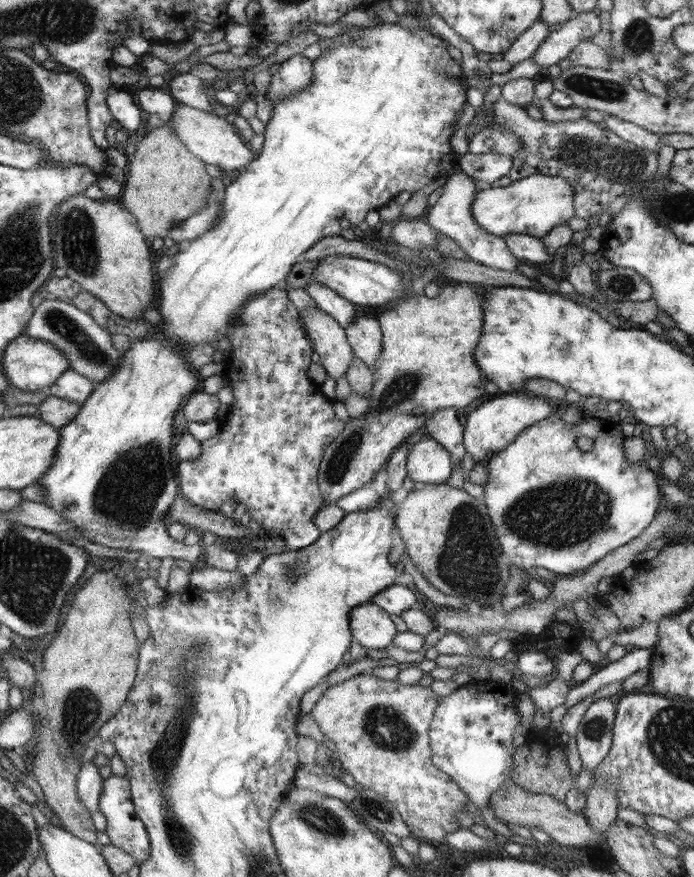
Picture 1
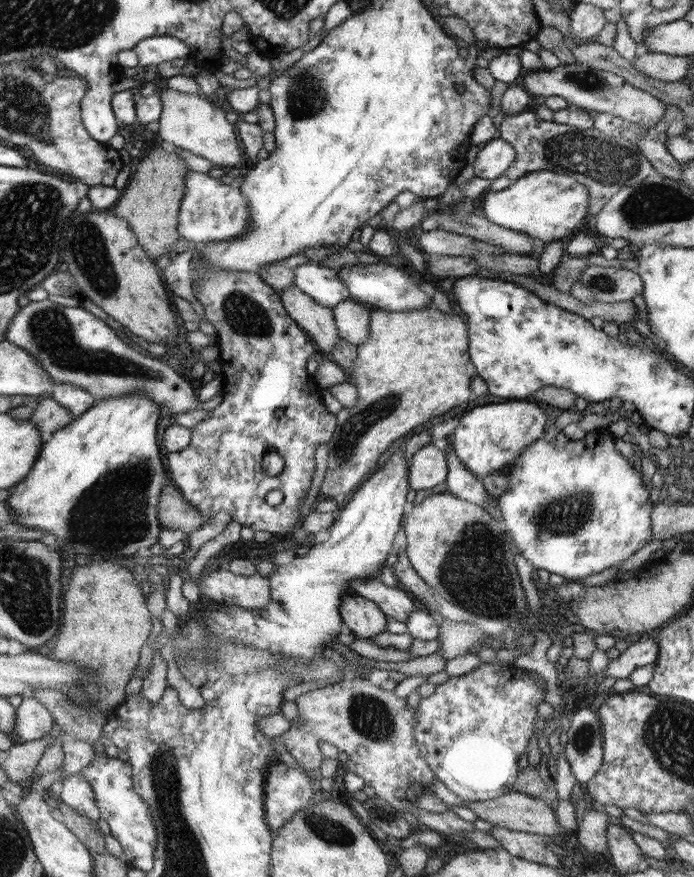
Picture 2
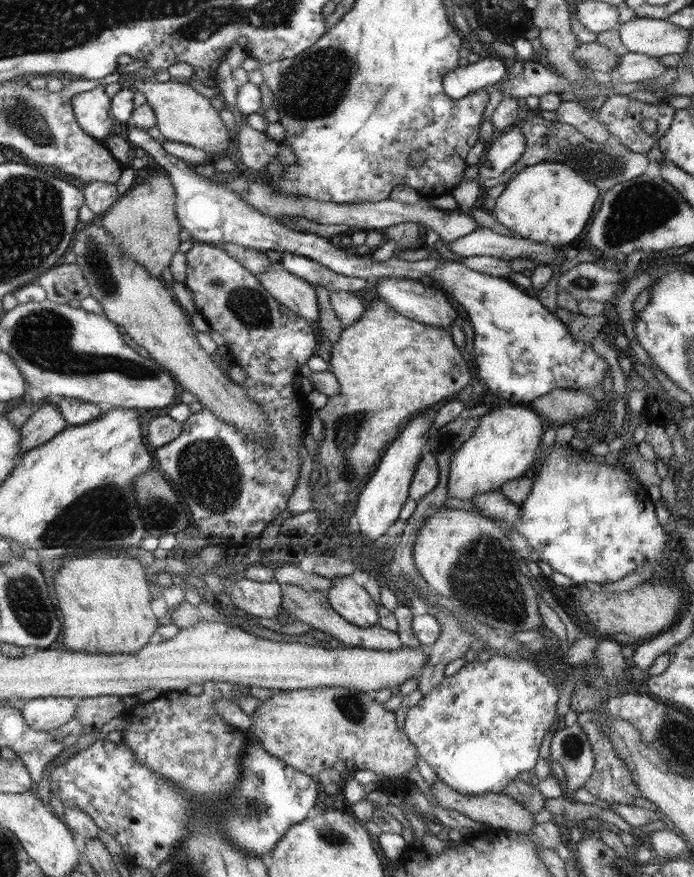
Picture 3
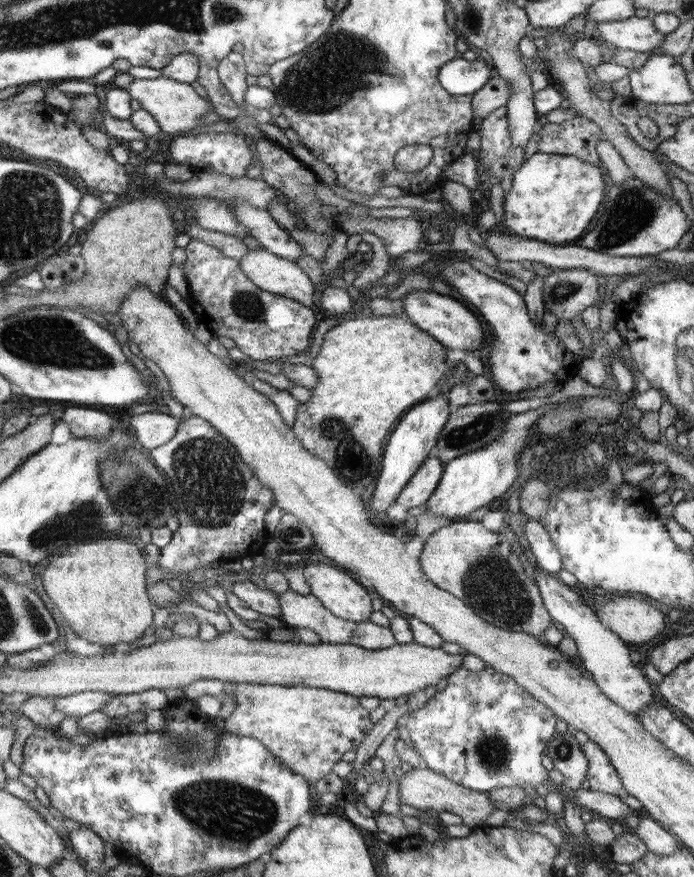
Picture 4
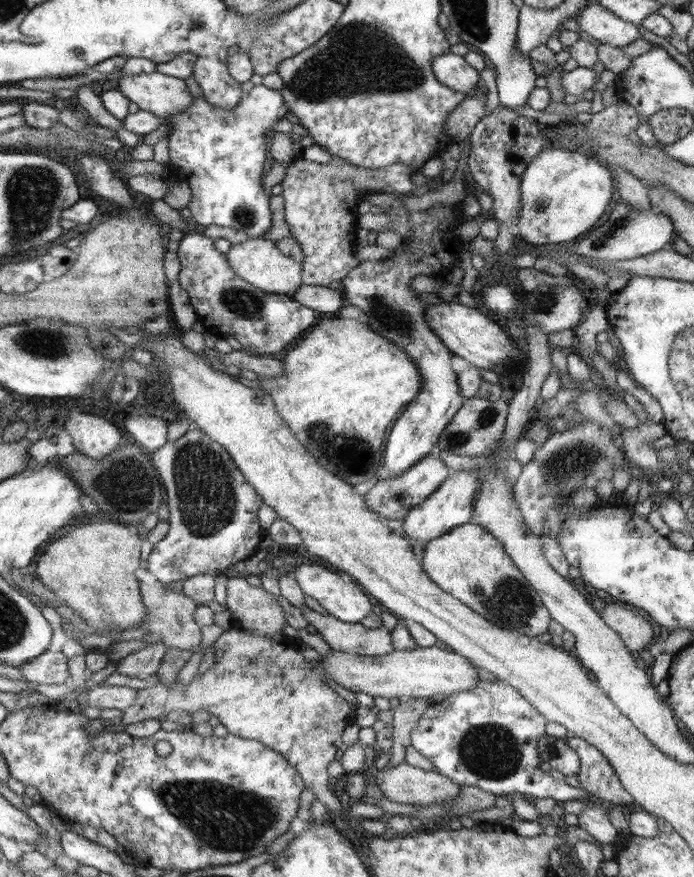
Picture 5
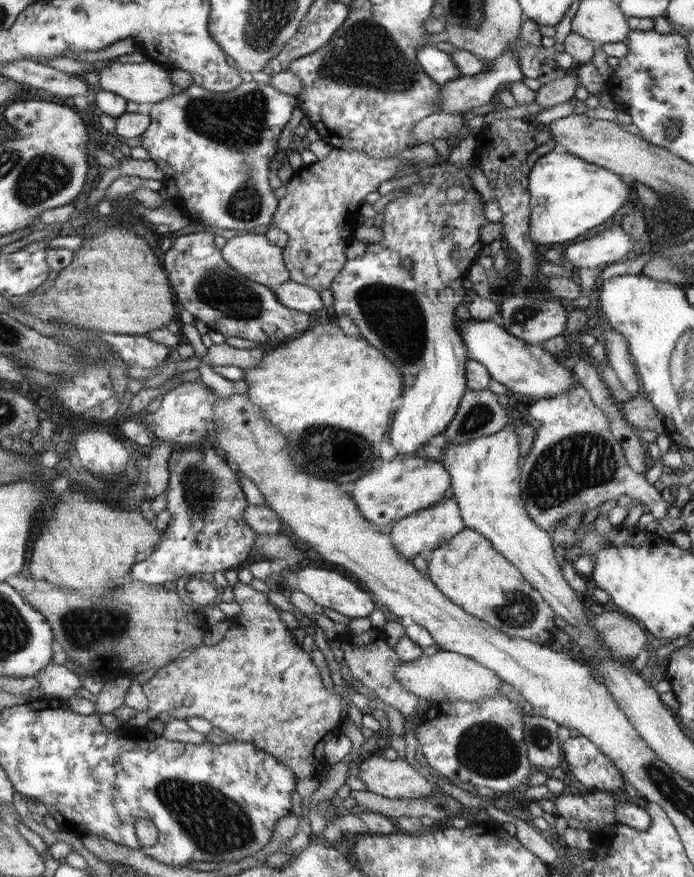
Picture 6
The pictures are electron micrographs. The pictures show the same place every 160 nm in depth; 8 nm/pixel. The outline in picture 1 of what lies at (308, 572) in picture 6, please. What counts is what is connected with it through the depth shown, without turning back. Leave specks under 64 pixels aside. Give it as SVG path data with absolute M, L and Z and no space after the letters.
M372 602L352 608L350 619L352 637L367 650L386 649L399 634L388 612Z

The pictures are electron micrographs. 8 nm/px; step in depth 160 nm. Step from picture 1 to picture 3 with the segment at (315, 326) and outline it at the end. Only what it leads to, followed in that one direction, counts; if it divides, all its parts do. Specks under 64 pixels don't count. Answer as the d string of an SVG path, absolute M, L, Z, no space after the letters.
M279 262L272 263L269 269L259 274L258 279L263 287L290 312L317 324L320 307L315 286L310 281L296 276Z

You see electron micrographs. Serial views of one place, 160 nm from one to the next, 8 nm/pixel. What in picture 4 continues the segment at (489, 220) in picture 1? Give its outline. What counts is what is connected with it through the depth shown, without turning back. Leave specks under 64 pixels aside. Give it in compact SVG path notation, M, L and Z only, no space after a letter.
M534 153L512 174L510 190L503 201L502 226L511 234L553 245L570 242L586 232L604 198L604 180L598 166L578 160L575 156L556 153Z

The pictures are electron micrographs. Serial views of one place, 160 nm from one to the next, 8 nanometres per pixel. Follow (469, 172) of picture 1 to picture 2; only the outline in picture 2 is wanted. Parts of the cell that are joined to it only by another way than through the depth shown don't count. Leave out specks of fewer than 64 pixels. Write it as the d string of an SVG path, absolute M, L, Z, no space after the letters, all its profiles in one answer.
M496 136L488 143L485 143L478 151L472 168L476 177L494 181L505 175L506 170L515 161L515 148L507 140Z

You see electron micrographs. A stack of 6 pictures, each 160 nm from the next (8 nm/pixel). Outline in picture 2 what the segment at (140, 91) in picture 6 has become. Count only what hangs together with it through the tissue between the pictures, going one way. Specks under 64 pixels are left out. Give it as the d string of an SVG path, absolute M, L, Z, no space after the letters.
M172 88L158 90L162 101L162 112L159 118L159 131L162 143L168 147L178 147L201 156L212 162L214 167L233 167L242 160L242 152L236 140L236 128L224 118L224 110L208 102L206 98L184 94Z

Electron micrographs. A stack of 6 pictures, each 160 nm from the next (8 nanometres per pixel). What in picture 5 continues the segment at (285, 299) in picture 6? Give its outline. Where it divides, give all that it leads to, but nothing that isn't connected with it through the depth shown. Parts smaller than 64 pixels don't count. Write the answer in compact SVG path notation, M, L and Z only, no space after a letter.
M312 285L299 286L292 294L292 297L304 307L320 313L338 313L346 304L341 289L331 287L317 287Z

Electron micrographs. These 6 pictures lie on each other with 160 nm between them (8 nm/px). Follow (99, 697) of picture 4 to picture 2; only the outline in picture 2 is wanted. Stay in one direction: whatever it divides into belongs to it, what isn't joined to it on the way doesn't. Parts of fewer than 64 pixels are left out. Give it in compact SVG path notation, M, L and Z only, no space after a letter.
M24 696L15 711L17 740L25 743L48 735L55 724L51 712L34 697Z

